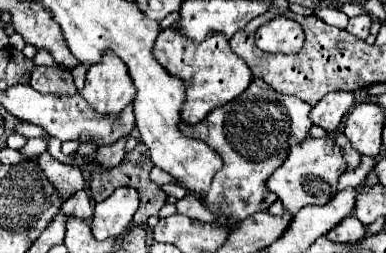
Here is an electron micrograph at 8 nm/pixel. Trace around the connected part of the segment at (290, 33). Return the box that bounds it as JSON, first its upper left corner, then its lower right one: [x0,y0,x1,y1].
[258,17,304,53]

